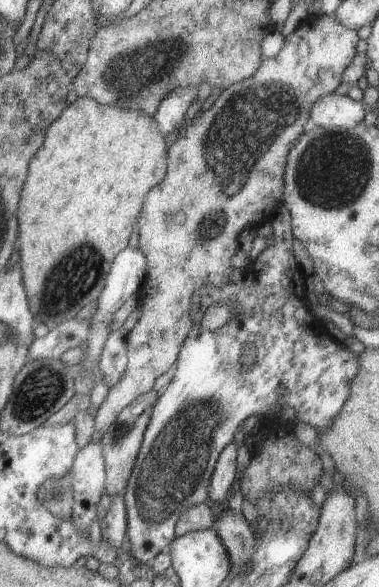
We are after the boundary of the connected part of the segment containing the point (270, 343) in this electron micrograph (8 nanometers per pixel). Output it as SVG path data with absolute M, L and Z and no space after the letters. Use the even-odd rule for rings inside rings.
M280 204L276 212L276 217L270 223L271 227L273 227L272 239L275 243L273 243L271 247L263 249L263 251L259 253L257 259L245 268L241 281L237 283L228 282L225 283L225 285L221 285L221 287L199 287L193 291L193 295L191 295L191 299L189 299L189 318L193 323L193 327L189 329L189 333L187 333L187 337L185 337L185 341L183 341L179 354L177 355L175 375L173 375L169 384L161 389L159 397L157 397L157 401L155 401L155 405L153 405L153 409L151 409L151 417L149 417L149 423L147 423L147 429L145 429L139 453L137 453L134 467L127 481L127 491L125 491L125 494L122 496L125 503L125 511L127 511L129 555L135 557L135 559L141 561L141 563L146 563L148 560L153 559L155 555L166 551L176 537L181 537L181 535L185 535L185 533L189 533L189 531L205 531L205 529L213 528L215 509L209 500L210 478L214 471L219 453L223 451L225 445L231 443L234 433L238 430L237 427L240 427L239 425L245 419L250 416L257 416L264 420L269 417L268 411L277 405L278 410L276 410L276 412L278 414L275 415L275 418L281 415L282 408L286 407L293 410L296 422L307 424L313 427L315 432L321 433L321 431L325 431L325 429L331 425L333 415L335 415L335 413L341 409L341 405L345 403L347 391L349 391L349 379L353 379L353 375L357 373L357 359L355 359L355 355L349 353L349 351L345 351L345 349L339 345L339 342L328 333L323 321L317 318L309 309L307 299L311 280L306 278L299 264L295 262L293 257L292 241L294 238L291 234L289 211L286 211L285 207ZM217 301L223 301L223 303L233 301L233 303L237 303L237 305L233 305L233 315L231 315L231 319L225 323L225 326L215 330L209 330L201 325L202 316L203 313ZM247 344L255 347L256 361L252 363L250 368L242 365L240 362L241 349ZM277 387L283 387L283 395L277 395Z

